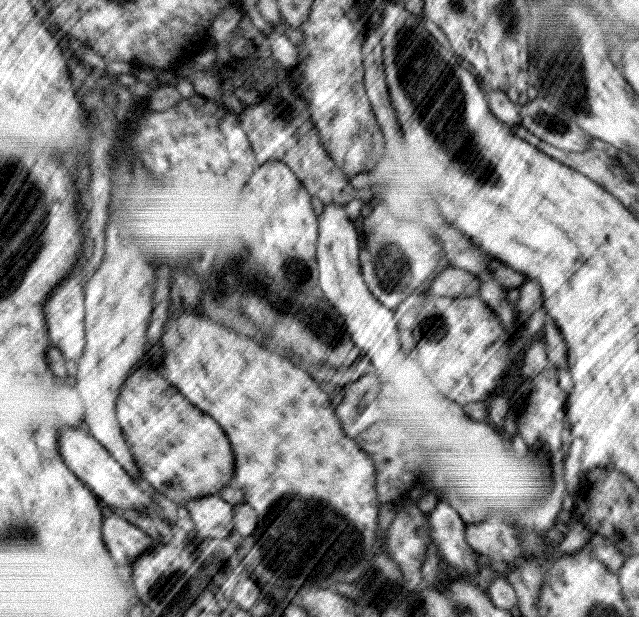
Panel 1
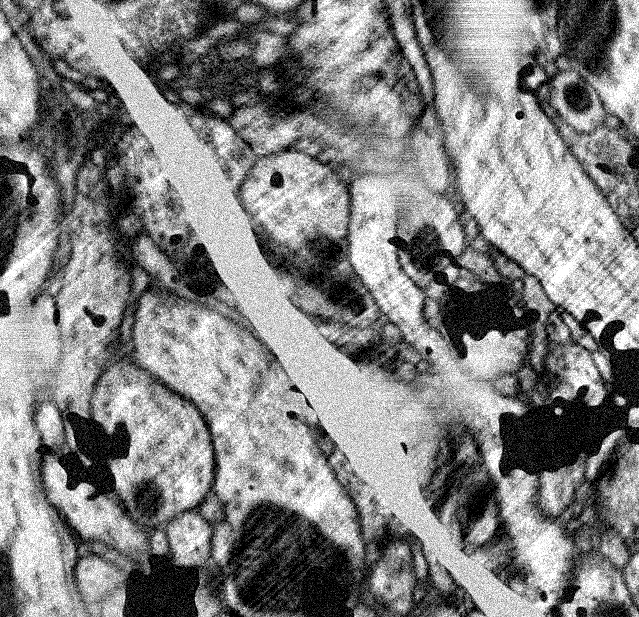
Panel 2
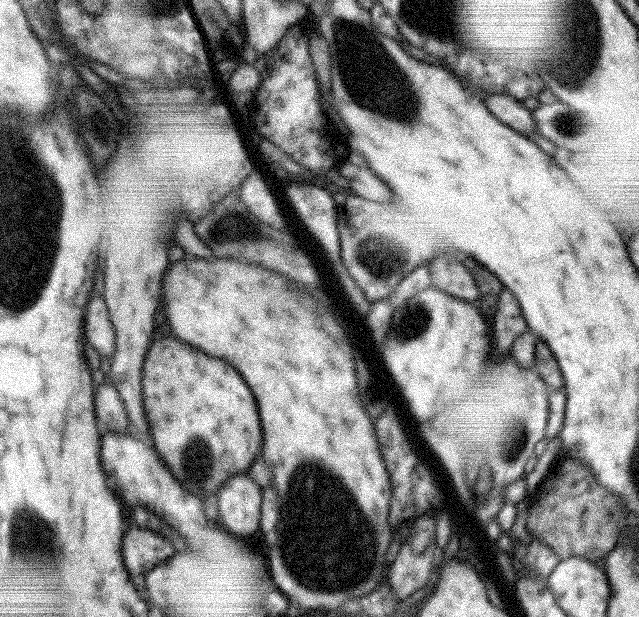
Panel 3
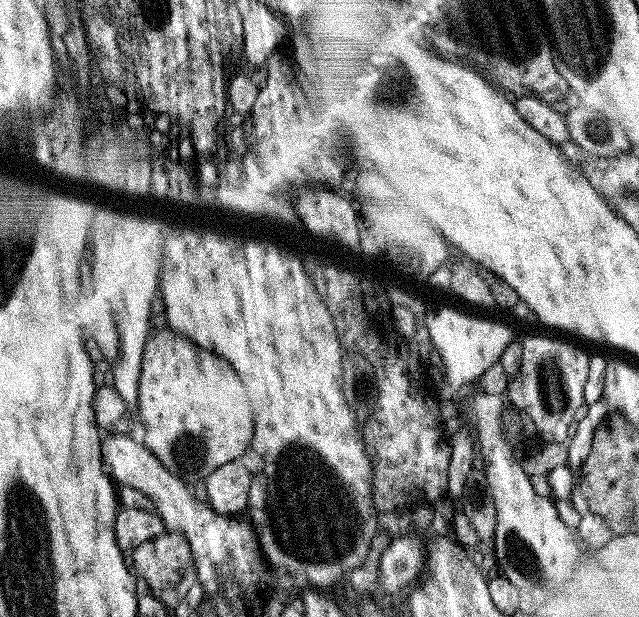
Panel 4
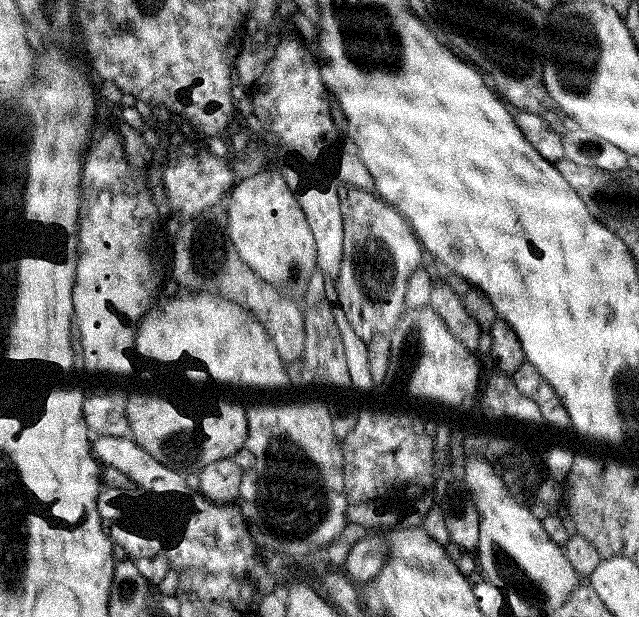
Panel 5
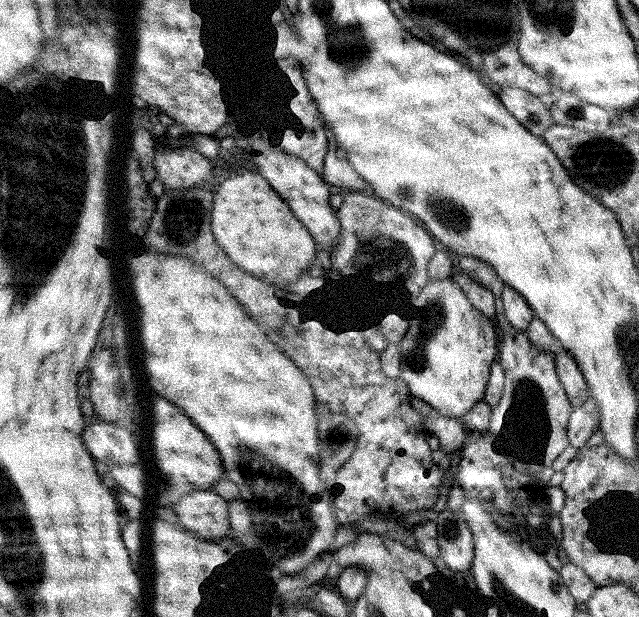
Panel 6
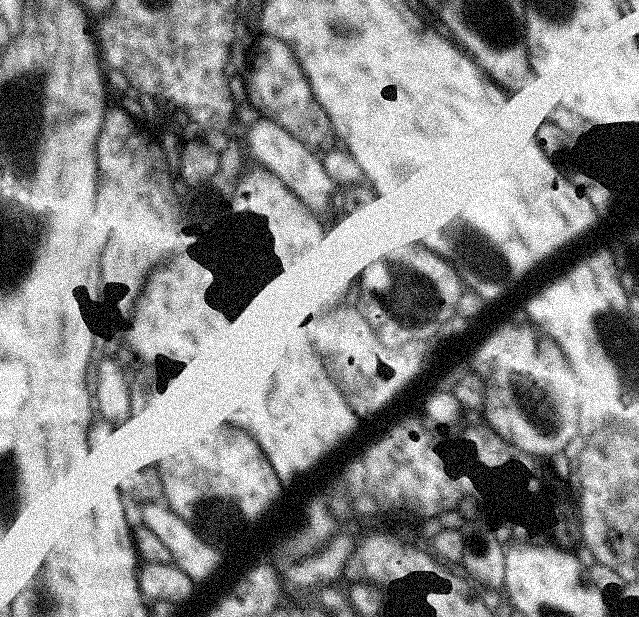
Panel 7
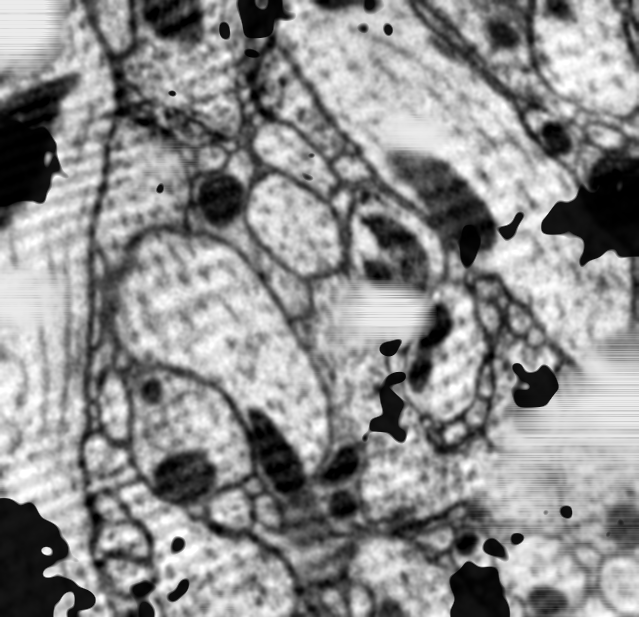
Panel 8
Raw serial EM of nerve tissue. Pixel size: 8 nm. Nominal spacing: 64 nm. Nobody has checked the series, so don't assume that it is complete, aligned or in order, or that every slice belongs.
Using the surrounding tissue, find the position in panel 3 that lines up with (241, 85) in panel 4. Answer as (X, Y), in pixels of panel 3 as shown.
(248, 71)

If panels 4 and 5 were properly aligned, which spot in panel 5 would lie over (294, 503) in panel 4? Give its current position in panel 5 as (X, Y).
(280, 495)

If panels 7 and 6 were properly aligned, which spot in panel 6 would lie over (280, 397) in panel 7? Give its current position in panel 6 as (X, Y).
(200, 358)

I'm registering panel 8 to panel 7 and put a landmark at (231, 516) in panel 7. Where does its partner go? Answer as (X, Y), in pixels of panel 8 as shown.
(197, 468)

